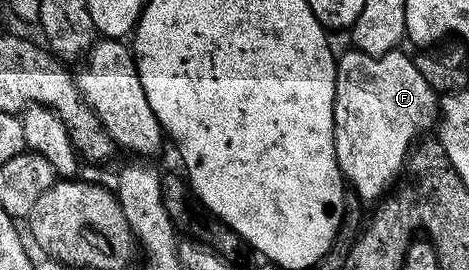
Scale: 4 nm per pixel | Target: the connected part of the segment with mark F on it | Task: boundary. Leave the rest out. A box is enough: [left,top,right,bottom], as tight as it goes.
[334,50,438,202]

